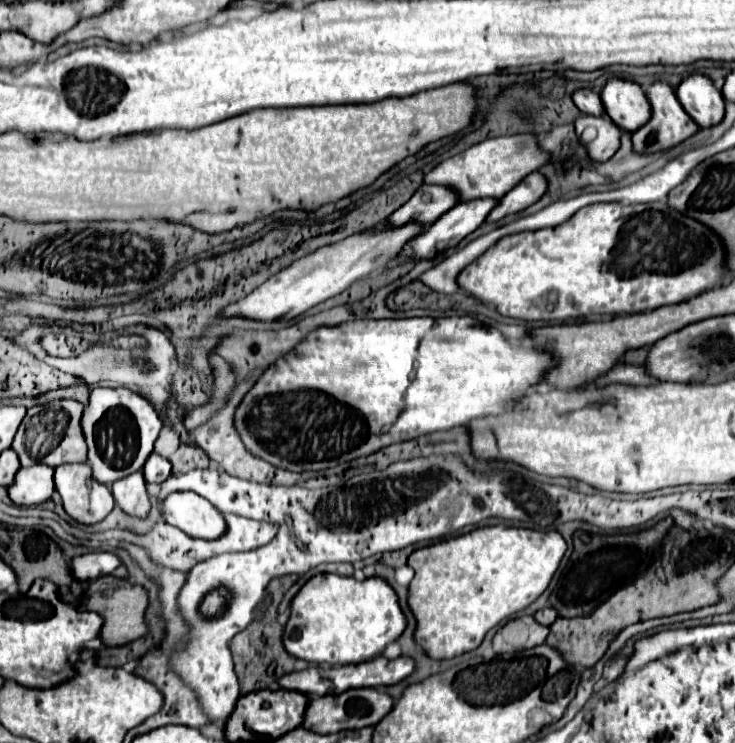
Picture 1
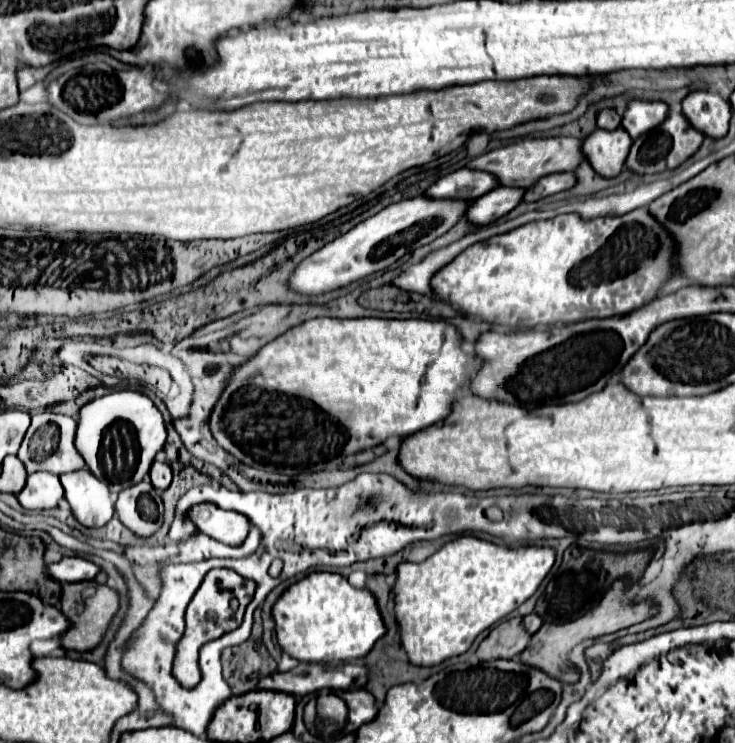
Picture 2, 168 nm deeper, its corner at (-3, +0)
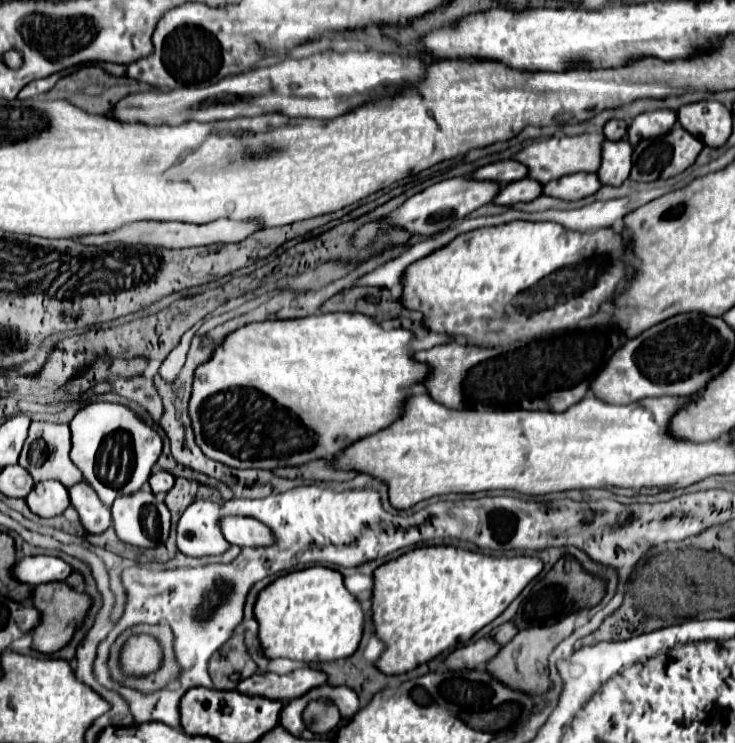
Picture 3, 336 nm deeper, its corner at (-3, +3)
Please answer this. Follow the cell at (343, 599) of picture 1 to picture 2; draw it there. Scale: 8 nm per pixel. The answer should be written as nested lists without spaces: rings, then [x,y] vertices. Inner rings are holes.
[[[312,572],[290,586],[274,604],[278,646],[300,662],[342,664],[355,661],[374,648],[386,634],[378,612],[376,596],[370,590],[354,588],[344,576],[330,572]]]

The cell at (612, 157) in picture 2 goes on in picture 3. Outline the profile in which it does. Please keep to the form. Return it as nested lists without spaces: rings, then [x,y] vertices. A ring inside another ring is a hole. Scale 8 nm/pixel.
[[[604,141],[602,149],[602,167],[598,171],[602,185],[618,187],[622,185],[632,169],[633,147],[624,141]]]

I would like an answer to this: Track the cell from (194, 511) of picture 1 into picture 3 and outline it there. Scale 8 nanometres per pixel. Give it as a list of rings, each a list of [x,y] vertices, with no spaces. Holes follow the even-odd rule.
[[[226,517],[222,519],[222,533],[226,541],[238,547],[268,547],[276,543],[270,527],[252,517]]]

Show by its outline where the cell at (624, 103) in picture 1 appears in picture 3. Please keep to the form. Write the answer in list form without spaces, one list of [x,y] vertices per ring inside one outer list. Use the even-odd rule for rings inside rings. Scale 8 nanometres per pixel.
[[[670,109],[642,113],[632,121],[632,125],[628,129],[628,141],[632,145],[638,145],[642,139],[666,135],[674,127],[674,123],[676,123],[676,113]]]

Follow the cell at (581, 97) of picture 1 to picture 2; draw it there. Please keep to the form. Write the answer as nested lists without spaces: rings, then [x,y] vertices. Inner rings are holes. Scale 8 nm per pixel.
[[[604,108],[598,112],[598,128],[604,128],[604,130],[614,130],[620,126],[620,116],[616,114],[616,110],[612,108]]]

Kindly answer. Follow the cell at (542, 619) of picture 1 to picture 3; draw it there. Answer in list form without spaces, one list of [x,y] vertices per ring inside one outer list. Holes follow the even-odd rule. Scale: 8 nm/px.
[[[504,623],[504,625],[496,627],[496,629],[490,633],[490,637],[492,637],[498,645],[506,645],[514,635],[516,635],[516,627],[514,627],[512,623]]]

